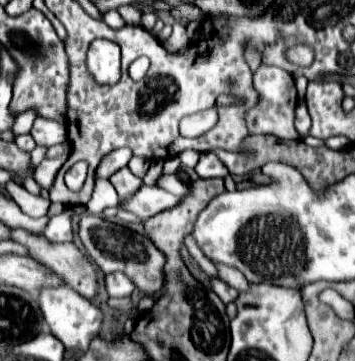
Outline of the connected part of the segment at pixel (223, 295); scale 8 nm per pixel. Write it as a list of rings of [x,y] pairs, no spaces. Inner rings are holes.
[[[213,280],[213,282],[211,282],[211,288],[213,288],[213,292],[215,292],[225,304],[237,300],[237,294],[239,294],[239,292],[237,292],[235,288],[227,286],[223,280]]]

